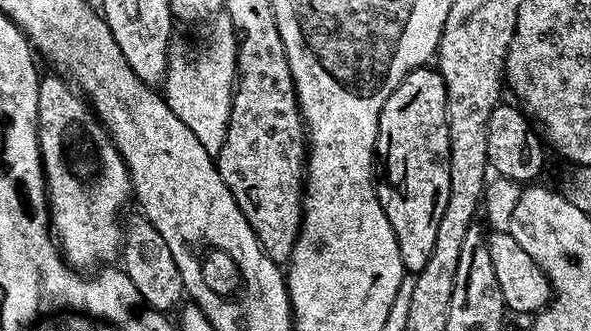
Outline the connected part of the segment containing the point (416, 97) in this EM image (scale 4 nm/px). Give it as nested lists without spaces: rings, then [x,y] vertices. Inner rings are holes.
[[[433,66],[417,67],[396,89],[392,97],[384,101],[378,118],[378,145],[376,159],[380,164],[380,182],[377,184],[378,200],[396,233],[396,245],[400,249],[400,261],[407,272],[417,273],[428,265],[432,249],[436,245],[436,232],[440,217],[444,217],[444,205],[448,205],[448,169],[450,168],[450,142],[446,120],[446,86],[442,75]]]

